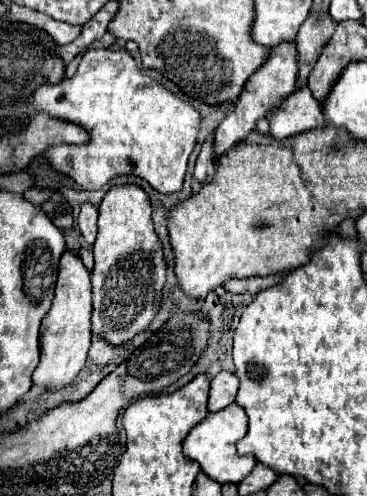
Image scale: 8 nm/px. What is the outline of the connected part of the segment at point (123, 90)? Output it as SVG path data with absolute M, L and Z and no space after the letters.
M88 49L72 79L64 79L56 85L44 85L44 89L38 89L28 103L38 111L48 111L54 117L74 121L90 131L92 139L86 145L58 145L44 153L52 167L70 175L82 189L100 189L116 175L136 175L146 179L162 195L182 189L186 161L198 141L200 113L188 101L178 99L150 75L142 73L126 49Z

